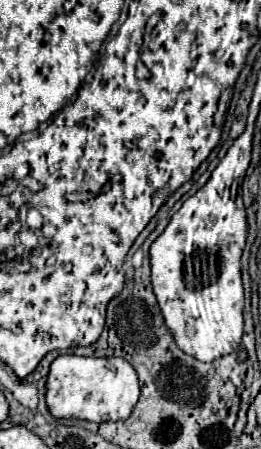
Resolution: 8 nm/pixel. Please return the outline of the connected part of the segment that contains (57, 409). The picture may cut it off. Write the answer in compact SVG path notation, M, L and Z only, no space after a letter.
M76 354L58 356L48 374L46 404L56 418L80 418L90 422L126 420L140 398L136 370L124 358L86 358Z

